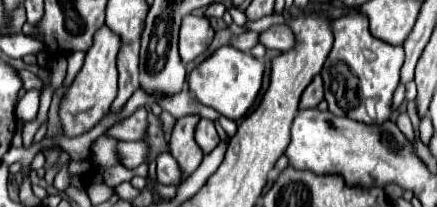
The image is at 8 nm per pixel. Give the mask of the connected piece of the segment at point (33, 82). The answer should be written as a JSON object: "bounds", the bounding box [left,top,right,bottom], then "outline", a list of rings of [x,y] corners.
{"bounds":[17,70,41,90],"outline":[[[19,70],[17,74],[19,74],[19,78],[21,78],[21,82],[23,82],[23,88],[25,88],[25,90],[41,88],[41,80],[39,80],[33,72],[29,72],[29,70]]]}

